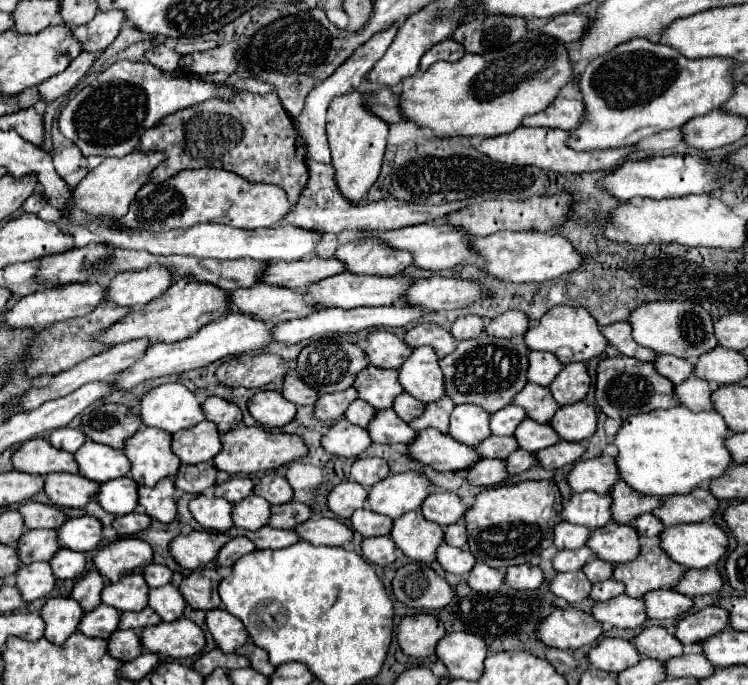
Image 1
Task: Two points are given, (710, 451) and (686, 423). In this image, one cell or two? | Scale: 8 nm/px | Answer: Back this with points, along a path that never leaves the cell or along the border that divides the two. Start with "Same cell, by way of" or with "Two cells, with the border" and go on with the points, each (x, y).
Same cell, by way of (706, 455)

